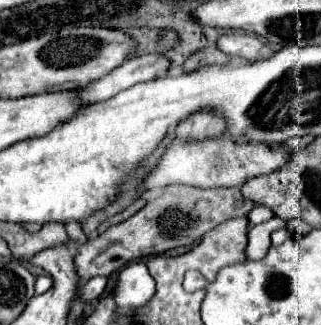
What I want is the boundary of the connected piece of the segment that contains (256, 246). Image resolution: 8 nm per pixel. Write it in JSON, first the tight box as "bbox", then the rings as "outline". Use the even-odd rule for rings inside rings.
{"bbox":[247,216,285,260],"outline":[[[273,216],[269,222],[263,222],[249,229],[249,238],[247,244],[247,258],[249,260],[257,260],[257,258],[263,258],[265,256],[265,250],[269,248],[269,234],[273,230],[279,230],[279,228],[285,228],[285,220]]]}

